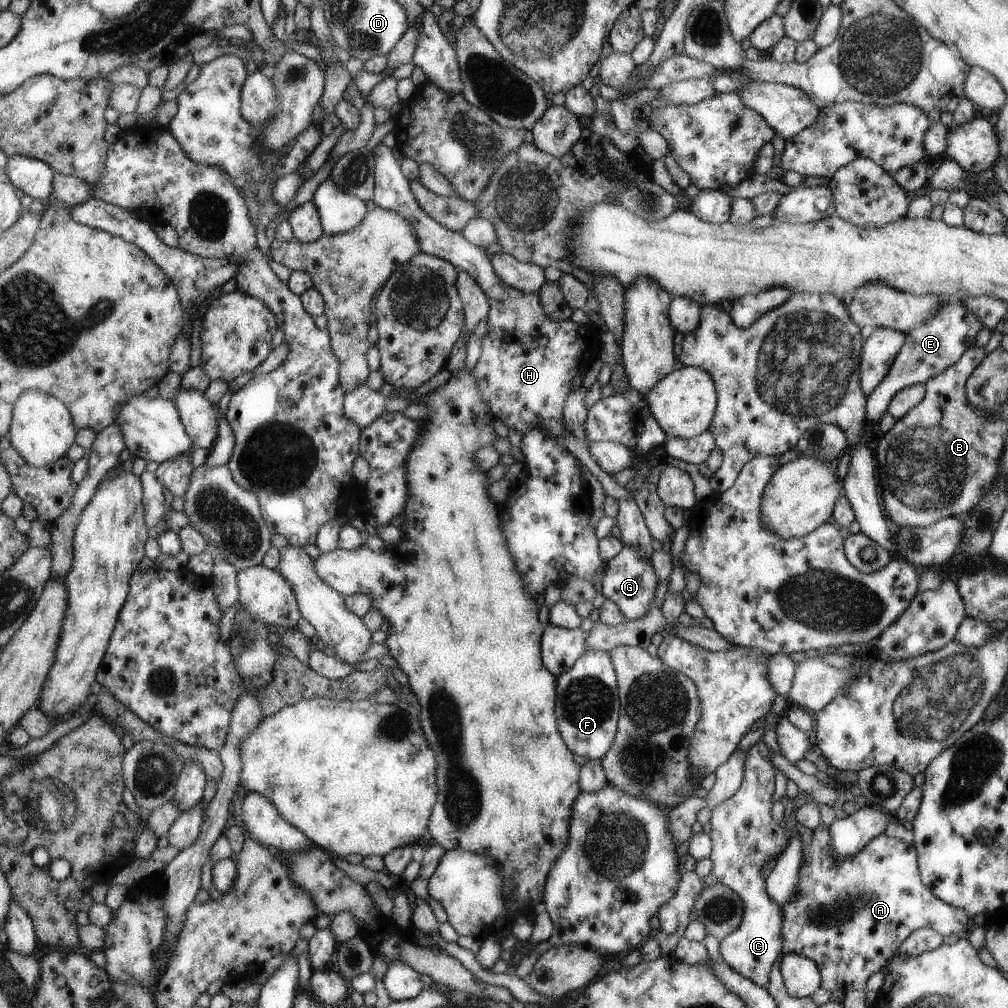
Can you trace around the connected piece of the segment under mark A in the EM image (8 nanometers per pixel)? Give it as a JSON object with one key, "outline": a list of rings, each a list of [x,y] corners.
{"outline":[[[821,822],[811,831],[809,842],[802,844],[801,856],[798,896],[783,906],[782,954],[793,953],[812,960],[819,969],[820,987],[829,992],[839,989],[844,995],[849,990],[863,990],[867,978],[897,954],[901,942],[915,929],[929,927],[945,936],[961,934],[967,928],[969,918],[965,909],[942,901],[919,880],[919,861],[913,843],[887,837],[883,832],[874,836],[859,852],[834,859],[828,826]]]}

